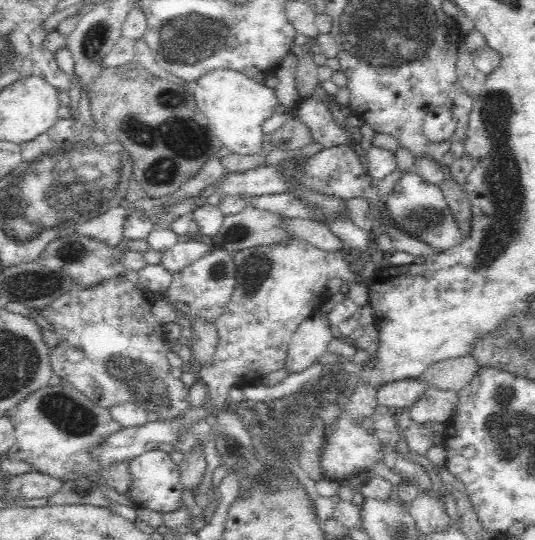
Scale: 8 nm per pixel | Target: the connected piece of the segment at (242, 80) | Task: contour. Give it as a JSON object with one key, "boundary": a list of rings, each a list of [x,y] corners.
{"boundary":[[[211,68],[194,81],[192,93],[212,134],[222,142],[224,151],[243,155],[259,151],[264,138],[264,122],[279,105],[274,88],[233,68]]]}

